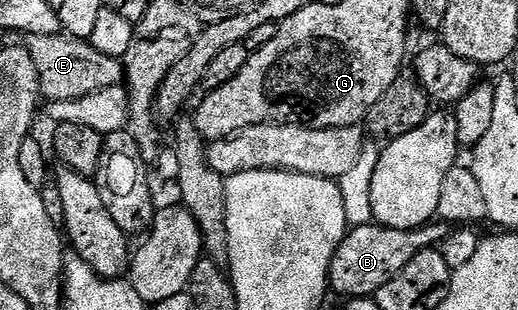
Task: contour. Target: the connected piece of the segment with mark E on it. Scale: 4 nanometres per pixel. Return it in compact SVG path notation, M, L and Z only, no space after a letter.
M66 33L30 36L29 50L39 74L42 98L51 103L80 99L101 89L118 87L125 79L125 67L120 60L101 53L90 42L73 39Z

